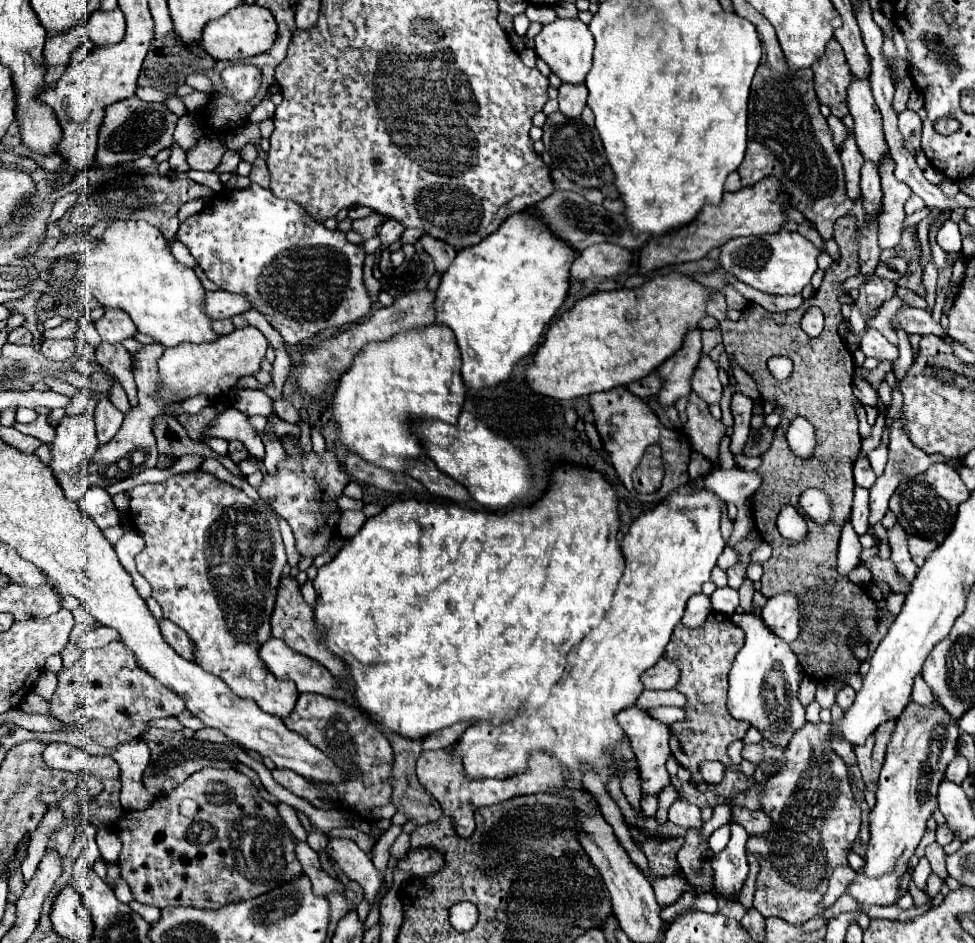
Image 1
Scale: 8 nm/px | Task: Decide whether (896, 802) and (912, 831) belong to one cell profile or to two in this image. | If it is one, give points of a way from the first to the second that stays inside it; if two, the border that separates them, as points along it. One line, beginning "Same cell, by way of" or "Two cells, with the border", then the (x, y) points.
Same cell, by way of (902, 817)

